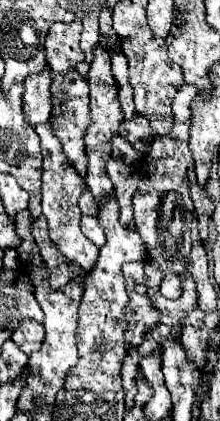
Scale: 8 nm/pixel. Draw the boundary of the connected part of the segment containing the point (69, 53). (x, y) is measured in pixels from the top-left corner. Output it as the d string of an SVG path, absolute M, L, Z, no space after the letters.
M73 20L69 24L55 22L45 38L45 56L51 70L63 74L75 68L79 60L83 60L83 52L79 48L81 24Z

